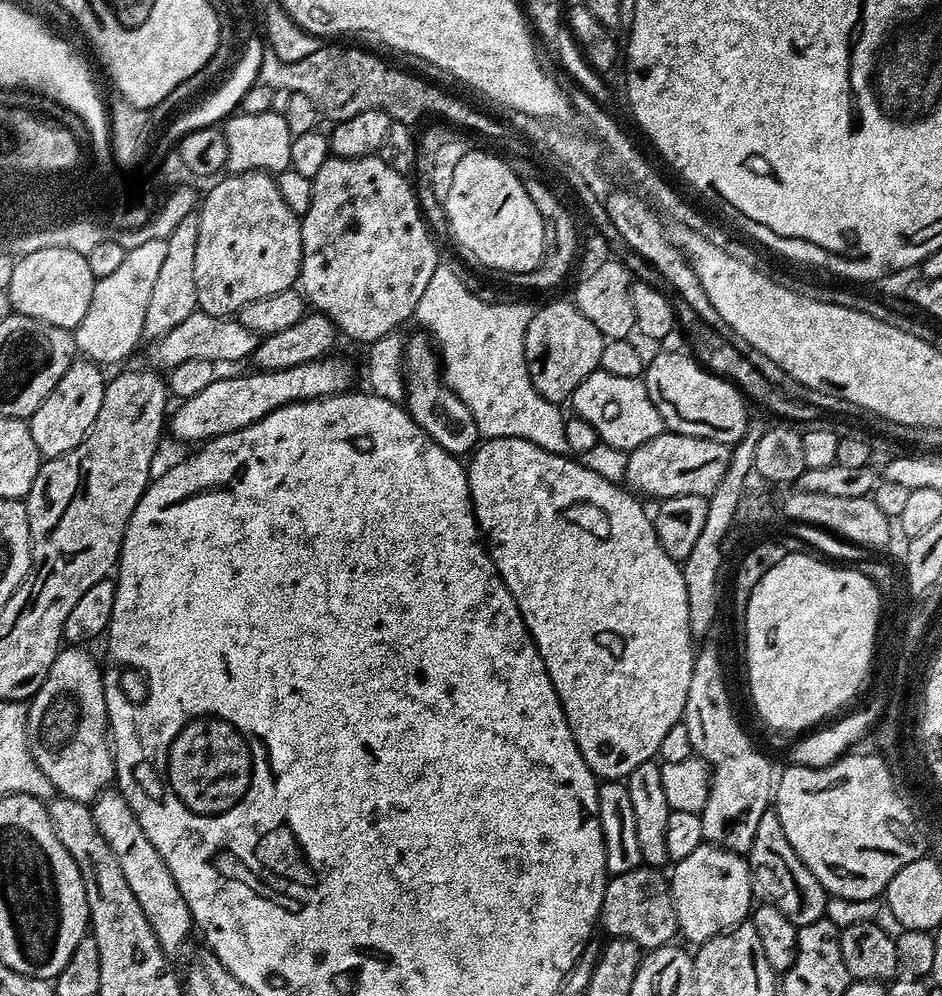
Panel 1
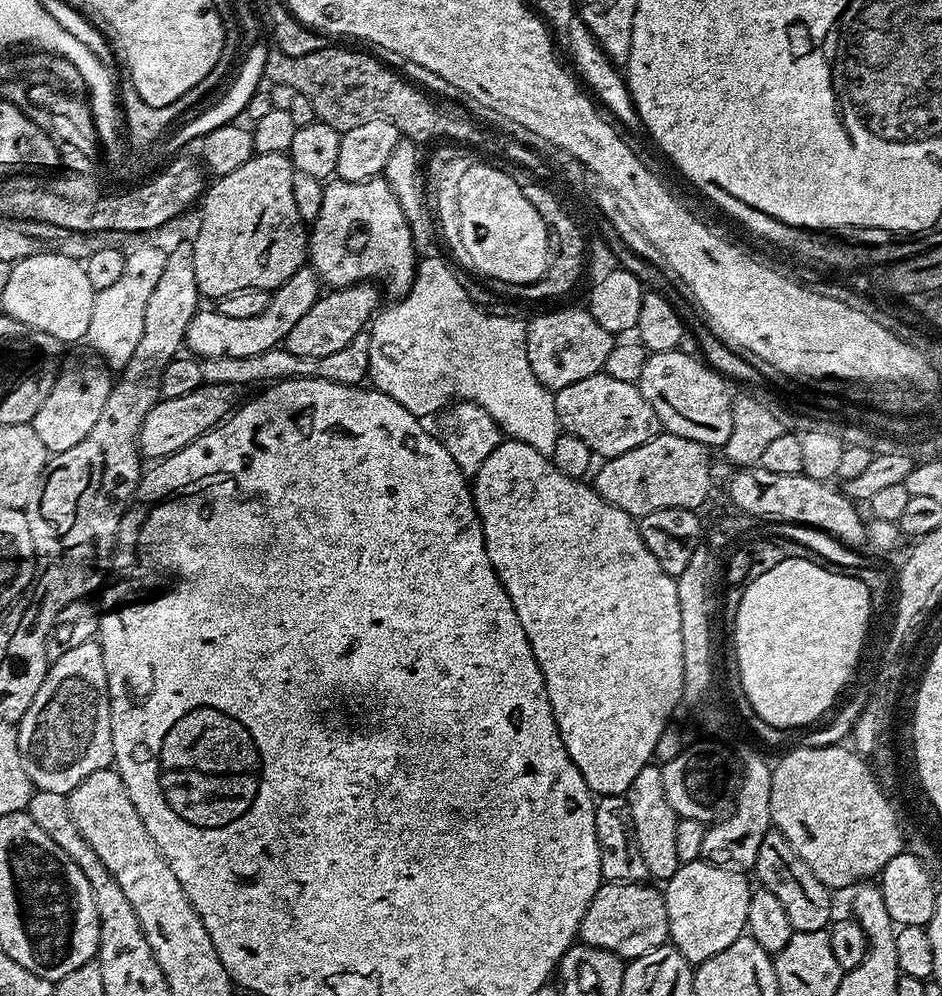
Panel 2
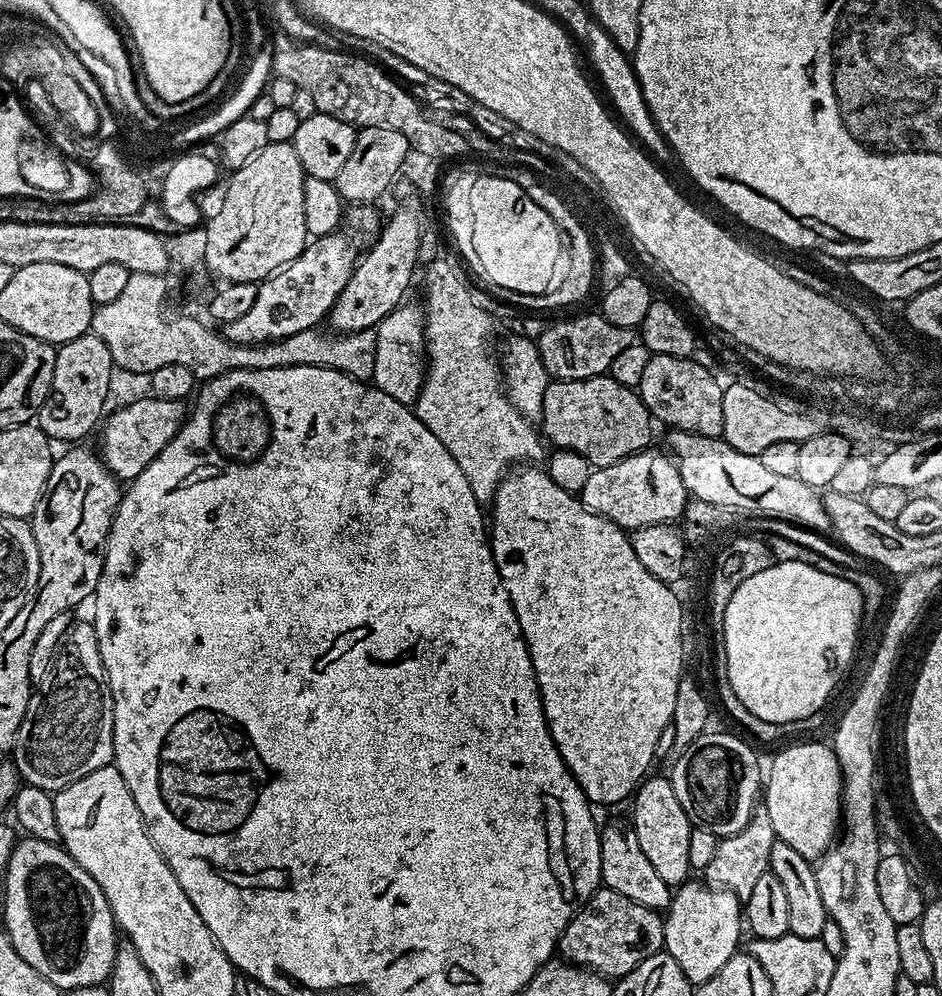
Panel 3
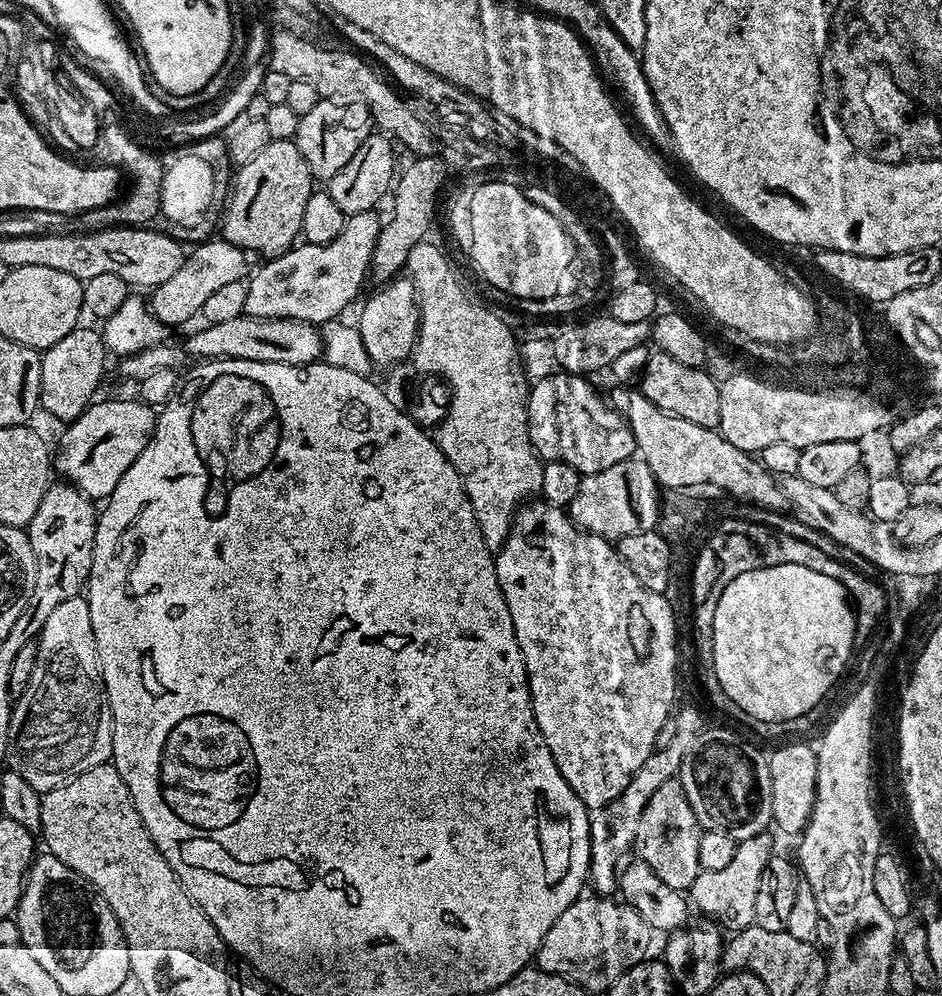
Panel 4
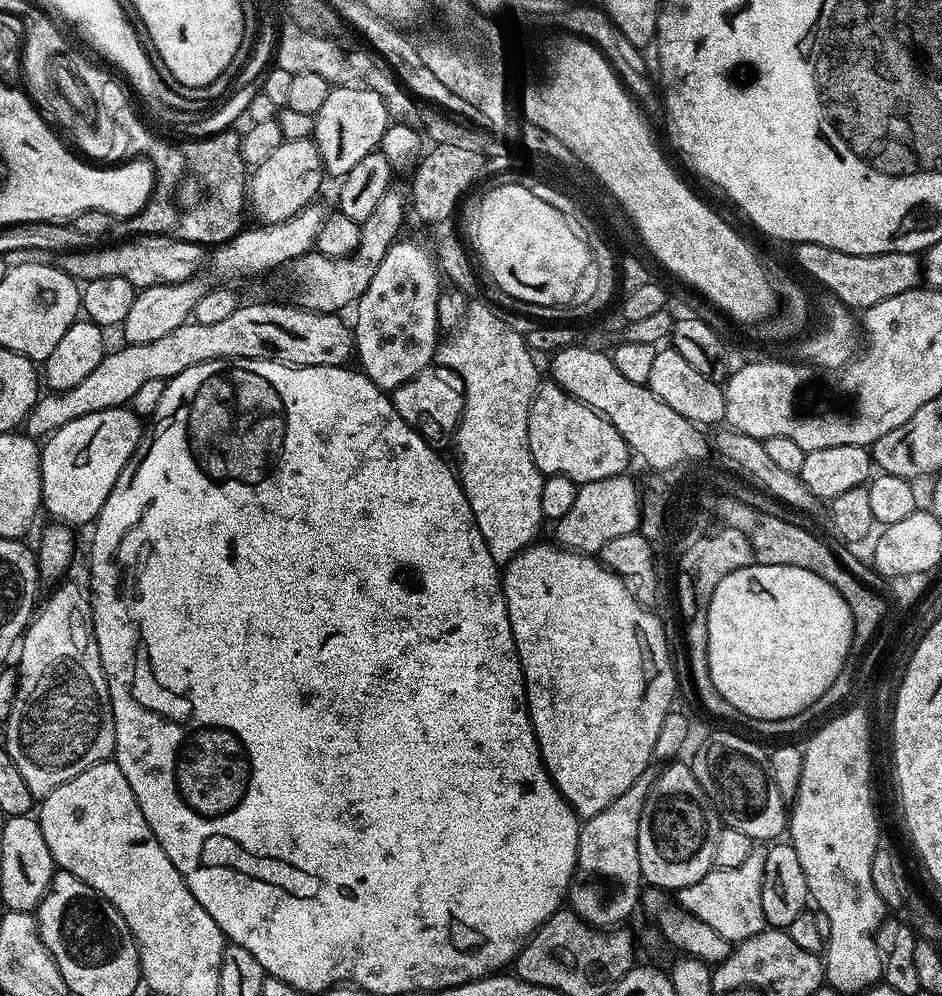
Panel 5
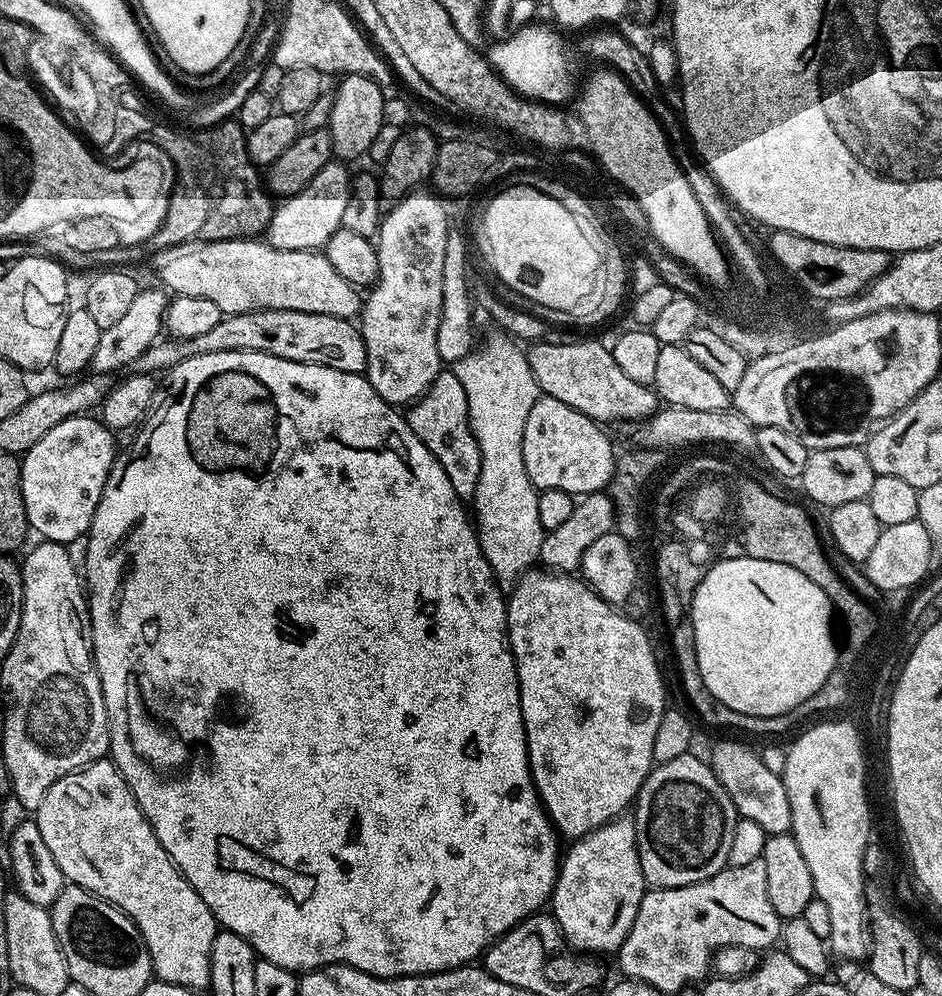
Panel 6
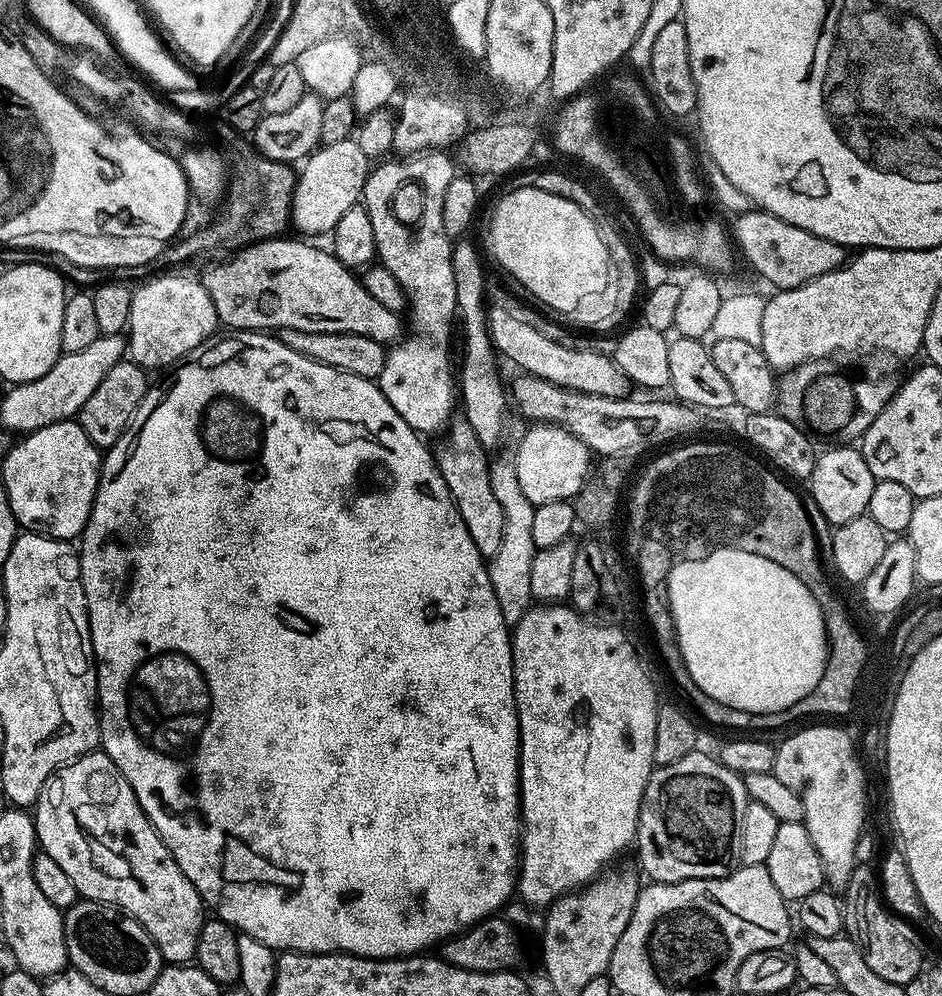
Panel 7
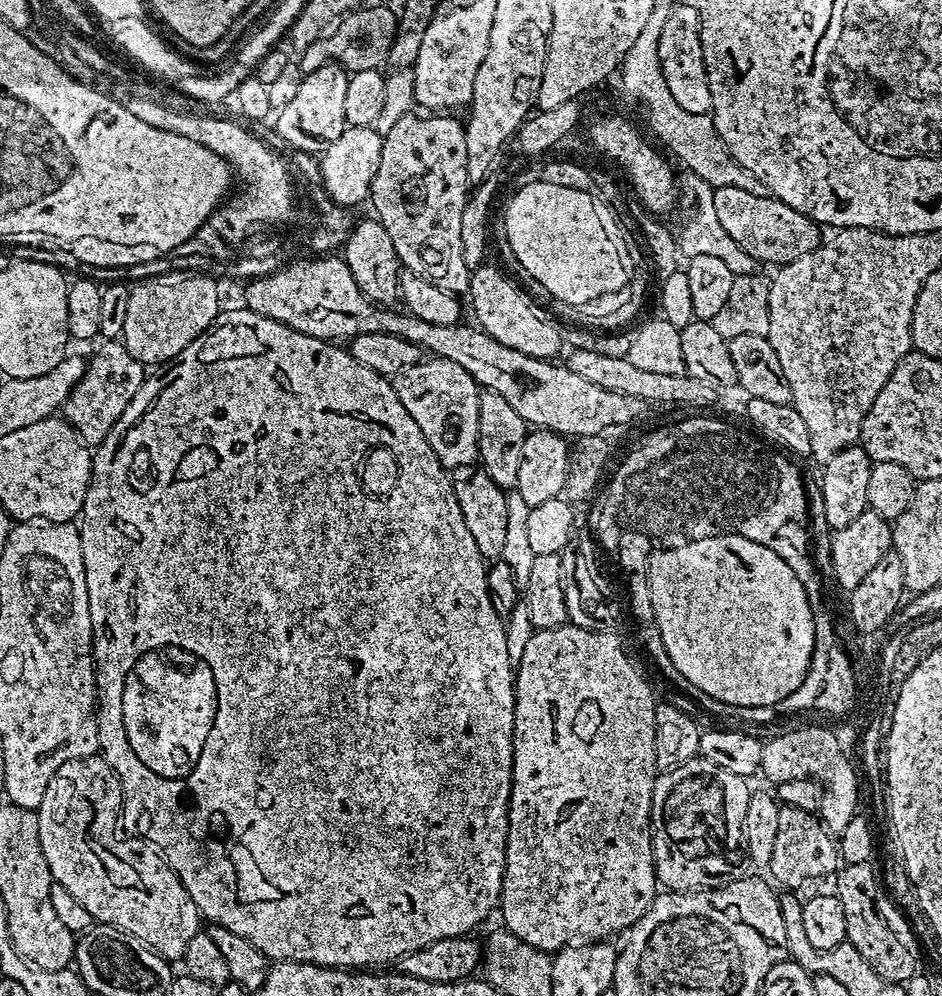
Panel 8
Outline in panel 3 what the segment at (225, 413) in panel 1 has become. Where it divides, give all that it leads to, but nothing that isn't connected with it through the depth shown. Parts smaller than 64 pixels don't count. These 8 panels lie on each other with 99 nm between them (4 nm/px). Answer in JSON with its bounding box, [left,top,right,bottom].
[98,394,186,482]

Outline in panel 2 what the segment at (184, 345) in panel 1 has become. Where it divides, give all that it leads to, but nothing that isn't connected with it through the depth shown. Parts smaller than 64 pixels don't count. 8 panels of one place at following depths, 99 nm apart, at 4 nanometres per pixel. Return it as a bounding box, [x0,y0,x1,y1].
[184,266,321,362]

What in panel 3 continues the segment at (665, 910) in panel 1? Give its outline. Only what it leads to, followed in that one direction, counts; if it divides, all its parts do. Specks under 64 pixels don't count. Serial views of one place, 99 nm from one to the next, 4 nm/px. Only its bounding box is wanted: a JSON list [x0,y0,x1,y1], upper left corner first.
[558,886,664,978]

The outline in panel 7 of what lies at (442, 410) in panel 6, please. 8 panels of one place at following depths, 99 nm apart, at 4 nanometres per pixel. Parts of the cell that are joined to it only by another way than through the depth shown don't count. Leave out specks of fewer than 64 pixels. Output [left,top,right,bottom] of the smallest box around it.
[434,418,505,558]

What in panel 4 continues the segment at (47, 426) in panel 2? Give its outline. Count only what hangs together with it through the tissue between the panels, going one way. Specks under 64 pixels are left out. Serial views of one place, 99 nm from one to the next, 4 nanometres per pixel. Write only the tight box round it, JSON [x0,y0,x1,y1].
[39,326,106,422]

